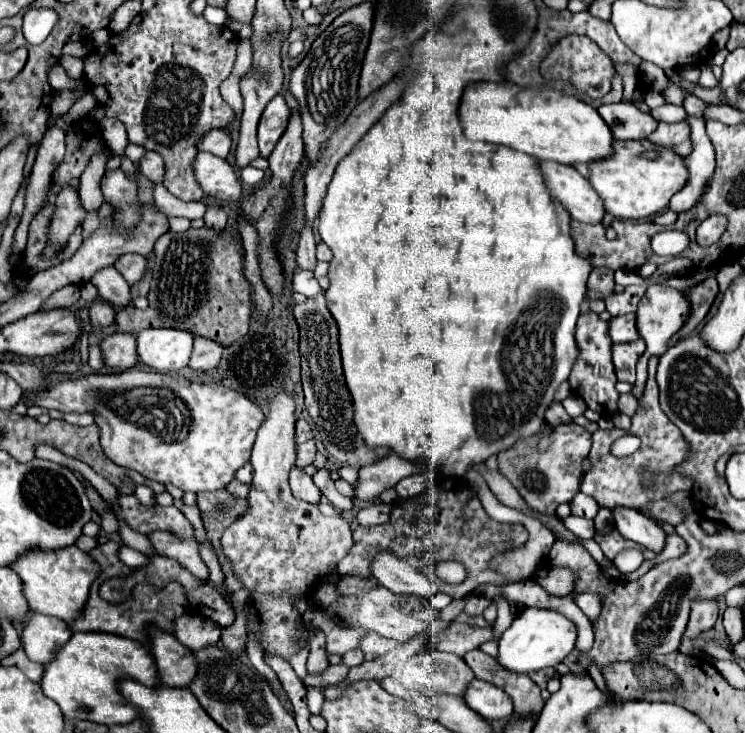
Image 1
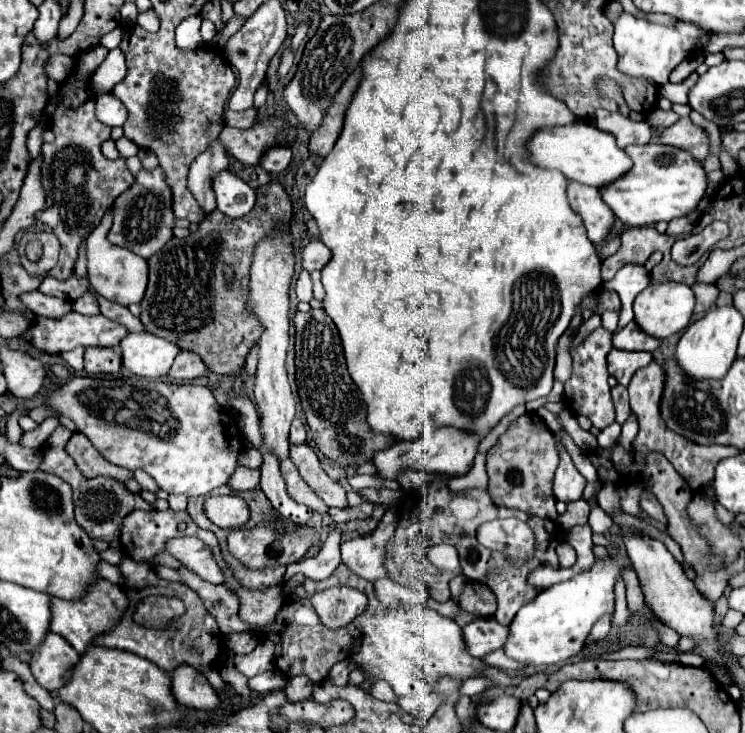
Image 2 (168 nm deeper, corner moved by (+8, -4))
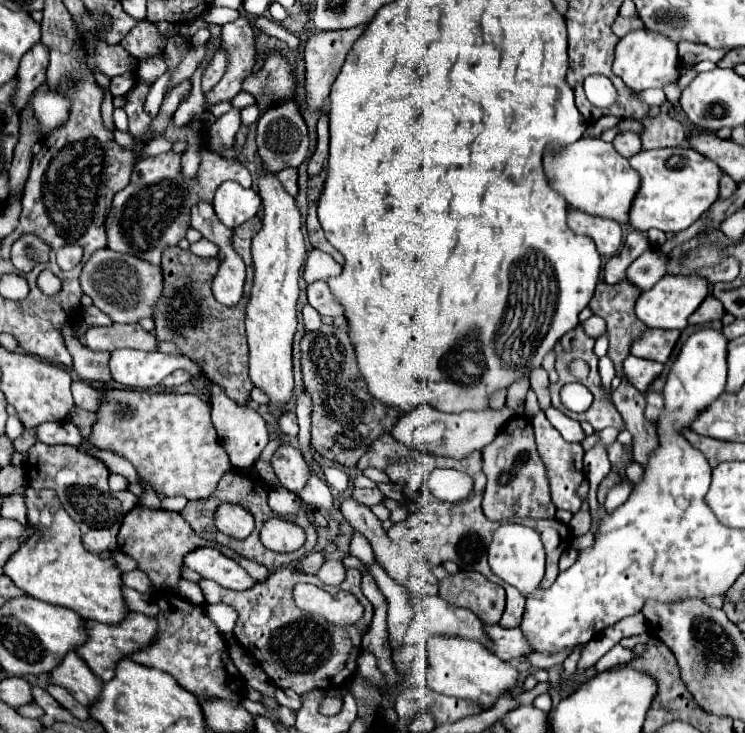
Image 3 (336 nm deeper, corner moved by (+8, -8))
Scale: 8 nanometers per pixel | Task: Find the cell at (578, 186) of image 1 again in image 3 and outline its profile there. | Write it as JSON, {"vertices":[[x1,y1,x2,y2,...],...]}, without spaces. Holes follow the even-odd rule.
{"vertices":[[572,210,568,214,568,226,574,230,574,234,582,234,594,240,598,252,604,258,612,258,612,254,618,252,622,244,622,230,614,220,590,216,580,210]]}

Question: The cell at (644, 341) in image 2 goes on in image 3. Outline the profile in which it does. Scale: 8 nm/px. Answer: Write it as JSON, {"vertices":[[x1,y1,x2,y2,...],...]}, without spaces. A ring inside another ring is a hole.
{"vertices":[[650,328,632,344,632,354,644,360,666,362,680,338,680,330,656,330]]}

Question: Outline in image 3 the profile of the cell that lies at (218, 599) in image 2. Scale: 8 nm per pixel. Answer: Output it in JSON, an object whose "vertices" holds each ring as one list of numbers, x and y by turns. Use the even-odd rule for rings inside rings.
{"vertices":[[278,568,268,576,268,580,244,592,226,590,212,580,200,580,200,588,206,594,208,604,226,602,238,610,240,618,236,622,234,636,240,646,258,660,260,668,278,688,292,688,298,694,306,694,312,690,330,690,334,684,342,686,354,672,356,660,362,650,362,632,372,620,368,616,362,616,362,622,358,622,356,626,342,628,332,626,330,622,324,622,324,618,312,616,308,612,304,614,304,610,300,610,292,600,292,588,298,582,306,580,314,582,312,576,306,576,294,568]]}

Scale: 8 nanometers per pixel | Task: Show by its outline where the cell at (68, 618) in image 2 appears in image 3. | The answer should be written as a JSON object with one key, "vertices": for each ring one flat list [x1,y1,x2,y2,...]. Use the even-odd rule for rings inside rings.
{"vertices":[[132,612,126,616,126,620,118,626,106,626,100,622,86,622,88,628,88,642,84,646,80,646,76,652,82,660,86,660,86,664,90,666,90,670,100,676,104,682,114,678,114,670,116,664,124,658,128,658,128,654,134,654,136,650,144,650,144,646,148,646,152,640,156,640,158,636,158,622,156,618,148,618,144,614]]}

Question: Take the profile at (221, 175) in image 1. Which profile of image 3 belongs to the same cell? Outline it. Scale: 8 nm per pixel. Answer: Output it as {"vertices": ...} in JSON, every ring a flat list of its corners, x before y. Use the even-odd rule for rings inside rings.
{"vertices":[[228,180,216,190,212,206,224,226,236,228,260,212,260,196,252,188,246,190,238,182]]}

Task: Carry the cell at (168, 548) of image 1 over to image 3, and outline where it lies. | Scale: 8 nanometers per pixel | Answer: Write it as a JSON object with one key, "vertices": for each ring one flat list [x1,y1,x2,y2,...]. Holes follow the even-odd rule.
{"vertices":[[196,548,186,556,184,562,202,578,214,580,230,590,250,590,256,584,248,572,238,566,238,562,224,556,216,548]]}

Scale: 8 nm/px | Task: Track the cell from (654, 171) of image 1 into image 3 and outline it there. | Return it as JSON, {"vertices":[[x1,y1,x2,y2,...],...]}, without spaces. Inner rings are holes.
{"vertices":[[692,148,642,150,630,158,630,166,642,176,642,186,630,208,630,224,640,232,650,228,662,232,686,230,718,200,724,172,716,162]]}

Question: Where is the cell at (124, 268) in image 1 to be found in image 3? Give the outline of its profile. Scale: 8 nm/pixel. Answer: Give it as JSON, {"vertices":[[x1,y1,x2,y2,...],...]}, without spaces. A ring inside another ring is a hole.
{"vertices":[[102,248,84,264,80,286,82,292,94,300,94,306,98,306,112,322,136,324,142,318,152,318,152,306,156,306,156,298,160,298,164,290,164,274,160,266,152,266,142,258]]}

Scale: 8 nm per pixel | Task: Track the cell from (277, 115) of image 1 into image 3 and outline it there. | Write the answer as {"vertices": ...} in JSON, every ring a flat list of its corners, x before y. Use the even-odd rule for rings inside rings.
{"vertices":[[286,168,278,172,276,178,282,182,282,186,288,190,290,196,298,196,298,170,296,168]]}

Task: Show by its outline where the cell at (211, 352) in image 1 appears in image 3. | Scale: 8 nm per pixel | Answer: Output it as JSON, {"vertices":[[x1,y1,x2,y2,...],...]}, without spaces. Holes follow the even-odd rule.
{"vertices":[[176,370,176,372,172,372,168,378,164,378,164,386,166,386,166,388,176,388,176,386,180,386,180,384,186,384,190,378,192,378,192,376,190,376,186,370]]}

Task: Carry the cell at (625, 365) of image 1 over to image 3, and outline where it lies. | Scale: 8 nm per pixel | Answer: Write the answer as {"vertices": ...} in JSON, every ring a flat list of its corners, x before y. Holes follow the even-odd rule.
{"vertices":[[628,356,624,360,624,374,628,378,628,382,632,382,640,392,646,392,648,386,660,376,662,372,662,364,652,362,652,360,642,360,636,356]]}

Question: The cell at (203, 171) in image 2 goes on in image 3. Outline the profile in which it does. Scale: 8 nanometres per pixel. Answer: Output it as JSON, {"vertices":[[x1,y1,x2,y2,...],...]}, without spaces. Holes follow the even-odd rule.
{"vertices":[[232,108,232,110,226,112,224,116,220,116,220,118,214,122,214,126,208,130,214,150,232,146,232,144,236,142,238,130,240,130,240,112]]}

